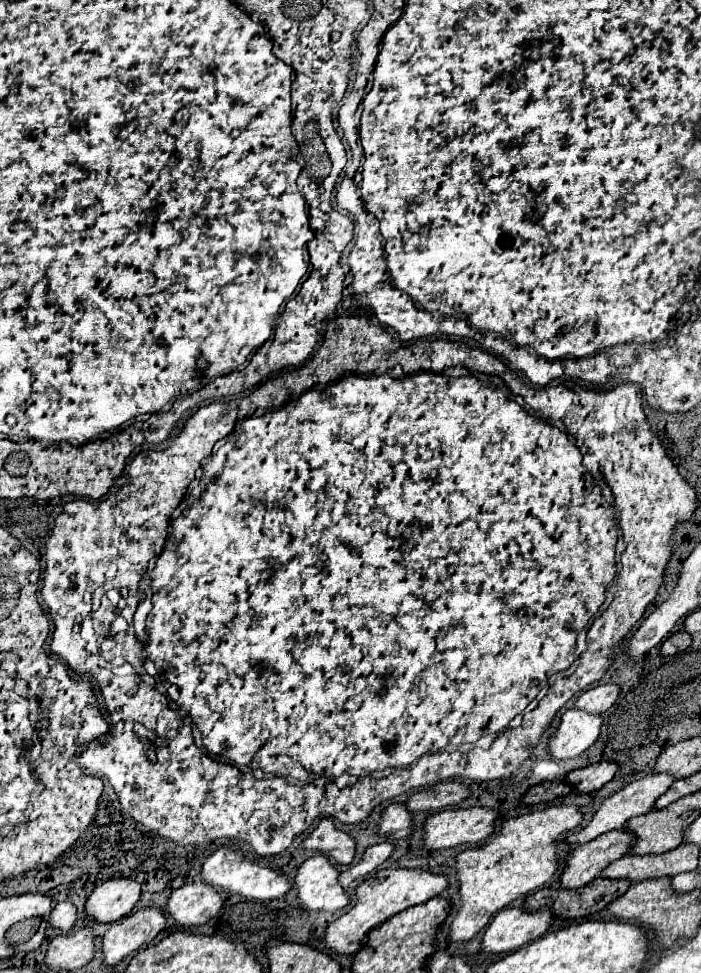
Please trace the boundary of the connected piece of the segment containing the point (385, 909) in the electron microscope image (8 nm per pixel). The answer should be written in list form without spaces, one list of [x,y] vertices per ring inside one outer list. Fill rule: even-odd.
[[[382,869],[382,871],[376,871],[374,875],[376,877],[370,877],[358,885],[356,905],[346,915],[330,923],[326,929],[326,945],[334,949],[336,953],[354,955],[368,941],[368,933],[372,931],[372,927],[382,925],[384,921],[398,915],[406,907],[424,903],[440,895],[448,887],[446,875],[434,875],[424,869]]]

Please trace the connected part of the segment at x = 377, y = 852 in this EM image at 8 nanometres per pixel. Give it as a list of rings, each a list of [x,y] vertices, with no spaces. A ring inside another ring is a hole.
[[[388,841],[368,847],[366,853],[364,853],[364,859],[362,859],[358,865],[350,865],[346,871],[340,873],[340,885],[342,885],[342,887],[348,887],[352,881],[364,879],[364,877],[368,877],[370,873],[374,873],[384,861],[390,859],[394,847],[396,847],[396,843],[388,843]]]

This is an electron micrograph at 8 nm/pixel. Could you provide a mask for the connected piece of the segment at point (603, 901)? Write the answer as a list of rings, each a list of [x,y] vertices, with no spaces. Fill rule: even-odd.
[[[600,877],[588,883],[588,887],[580,887],[580,889],[544,887],[528,895],[524,909],[538,911],[540,907],[550,905],[556,917],[578,919],[602,911],[608,903],[622,897],[628,891],[628,887],[630,883],[626,879],[600,879]]]

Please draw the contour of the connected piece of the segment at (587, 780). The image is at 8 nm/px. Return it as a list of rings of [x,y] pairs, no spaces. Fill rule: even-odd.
[[[600,761],[582,769],[576,769],[572,773],[568,773],[568,783],[572,783],[572,787],[580,793],[590,793],[590,791],[598,791],[602,789],[608,781],[614,779],[614,775],[618,773],[618,765],[614,761]]]

